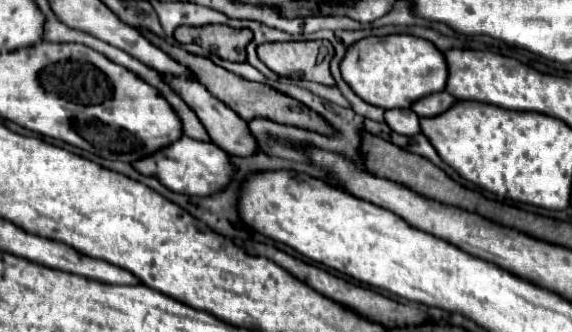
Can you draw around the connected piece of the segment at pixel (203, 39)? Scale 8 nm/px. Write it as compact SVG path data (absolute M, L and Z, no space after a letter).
M180 25L174 31L174 39L178 43L198 43L222 59L244 63L246 45L252 41L252 31L232 29L228 25L202 25L202 27Z

